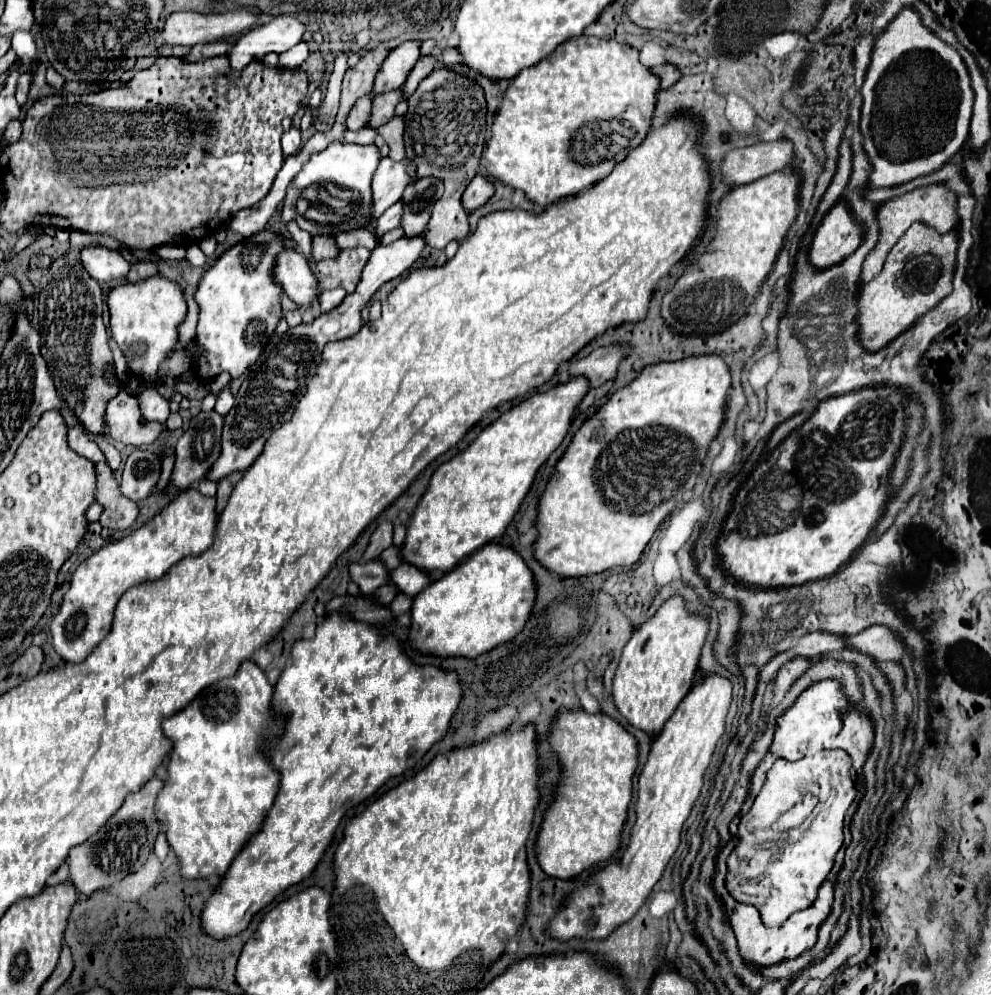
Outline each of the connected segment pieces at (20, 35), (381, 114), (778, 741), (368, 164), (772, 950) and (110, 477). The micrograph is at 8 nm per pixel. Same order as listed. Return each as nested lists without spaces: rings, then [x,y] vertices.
[[[26,31],[14,33],[14,37],[12,37],[12,49],[16,51],[18,57],[28,57],[30,59],[30,73],[34,75],[38,71],[38,67],[40,67],[40,61],[36,57],[36,43],[34,43],[32,35],[26,33]]]
[[[402,89],[388,91],[386,95],[376,95],[372,101],[374,101],[374,107],[372,107],[370,127],[380,127],[394,117],[396,105],[402,101]]]
[[[828,679],[828,681],[820,681],[814,683],[812,687],[808,687],[806,691],[800,693],[800,697],[796,699],[796,703],[782,715],[778,717],[778,727],[776,727],[776,735],[772,741],[770,751],[766,753],[766,757],[762,759],[762,763],[758,765],[758,769],[752,775],[752,783],[750,783],[750,797],[746,801],[746,805],[742,807],[738,819],[752,807],[754,799],[758,797],[758,791],[762,789],[762,783],[766,779],[768,769],[774,765],[776,759],[784,757],[790,761],[796,761],[804,755],[812,755],[820,749],[844,749],[846,753],[850,753],[852,757],[852,773],[854,773],[854,783],[860,791],[860,795],[856,797],[854,803],[854,811],[858,809],[862,797],[864,797],[864,775],[862,775],[862,767],[870,755],[874,743],[874,725],[872,719],[862,713],[862,711],[852,711],[852,703],[844,693],[844,687],[838,679]]]
[[[332,143],[332,145],[328,145],[322,153],[312,155],[310,161],[302,167],[302,171],[294,177],[294,181],[292,181],[290,187],[288,187],[288,195],[286,195],[284,207],[282,207],[282,223],[286,225],[290,219],[296,219],[298,225],[300,225],[302,229],[308,229],[312,235],[324,235],[324,233],[326,233],[326,235],[334,235],[334,233],[336,233],[334,227],[318,227],[318,223],[308,221],[304,215],[300,215],[300,213],[296,211],[296,201],[298,201],[300,193],[302,193],[306,187],[310,187],[310,185],[314,185],[314,183],[328,183],[328,181],[330,181],[330,183],[336,183],[336,185],[342,187],[342,189],[354,189],[354,191],[358,193],[358,199],[356,199],[359,205],[358,227],[371,229],[372,224],[368,224],[371,223],[371,220],[368,220],[372,198],[372,195],[370,195],[370,181],[372,181],[372,175],[374,175],[374,171],[376,171],[378,163],[380,163],[380,151],[378,151],[378,147],[374,147],[374,145]]]
[[[836,869],[832,871],[832,879],[826,879],[824,885],[818,891],[818,899],[814,901],[814,905],[810,905],[804,911],[798,911],[794,915],[788,917],[788,921],[784,921],[778,927],[764,927],[758,909],[752,905],[744,905],[744,903],[736,903],[730,911],[726,911],[728,921],[736,933],[738,939],[738,949],[744,955],[744,959],[748,963],[754,963],[756,967],[766,967],[766,965],[774,965],[780,963],[782,959],[794,959],[800,953],[808,951],[814,947],[816,937],[818,937],[818,929],[820,925],[826,921],[826,917],[832,913],[832,903],[834,903],[834,883],[836,881]]]
[[[96,463],[95,472],[97,478],[95,496],[98,497],[98,503],[104,505],[104,513],[100,517],[102,527],[112,531],[128,529],[138,517],[138,505],[120,493],[116,477],[106,463]]]

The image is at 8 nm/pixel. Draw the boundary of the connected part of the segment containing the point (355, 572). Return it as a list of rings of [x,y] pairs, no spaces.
[[[380,559],[370,563],[352,563],[350,575],[352,575],[352,581],[360,585],[360,591],[364,595],[372,595],[376,589],[390,583],[390,571]]]

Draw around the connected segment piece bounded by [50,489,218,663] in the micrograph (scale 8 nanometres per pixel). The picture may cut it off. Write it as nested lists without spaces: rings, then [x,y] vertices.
[[[186,489],[146,525],[132,531],[120,541],[106,543],[100,551],[84,559],[74,571],[70,589],[64,595],[60,611],[50,625],[52,645],[56,653],[70,663],[84,661],[94,651],[94,647],[110,633],[114,607],[120,597],[130,587],[142,581],[156,581],[164,577],[168,569],[182,557],[204,553],[214,541],[216,523],[216,499],[202,495],[198,489]]]

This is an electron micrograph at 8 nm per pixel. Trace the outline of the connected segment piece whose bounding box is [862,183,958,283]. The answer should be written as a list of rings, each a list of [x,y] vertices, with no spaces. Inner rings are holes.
[[[930,183],[926,187],[918,187],[918,189],[912,189],[900,197],[894,197],[886,203],[882,203],[878,207],[878,221],[880,221],[880,241],[878,241],[878,247],[876,251],[870,251],[866,261],[864,261],[864,269],[862,269],[862,283],[874,279],[884,263],[886,263],[886,255],[890,253],[890,249],[894,247],[894,243],[898,243],[898,239],[902,239],[902,235],[908,231],[908,227],[914,223],[914,221],[924,221],[928,225],[932,225],[934,229],[938,229],[940,233],[946,233],[950,229],[954,229],[958,225],[958,197],[956,193],[944,185],[944,183]]]

